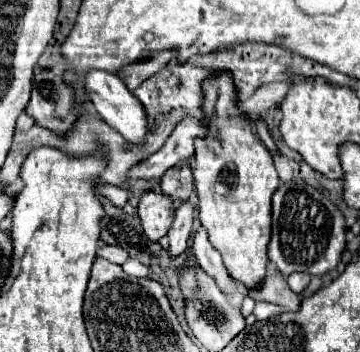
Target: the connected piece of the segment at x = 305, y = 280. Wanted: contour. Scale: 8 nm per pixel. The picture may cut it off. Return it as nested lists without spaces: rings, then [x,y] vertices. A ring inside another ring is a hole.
[[[294,273],[288,277],[288,285],[296,295],[304,295],[308,283],[310,283],[310,275],[306,275],[306,273]]]

